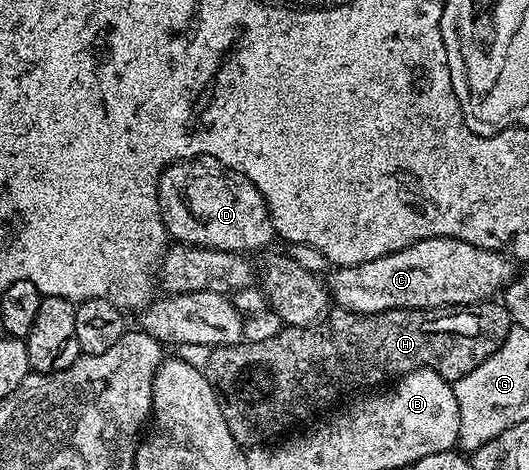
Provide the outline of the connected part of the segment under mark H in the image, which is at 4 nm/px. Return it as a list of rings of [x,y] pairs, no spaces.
[[[500,301],[422,311],[390,309],[369,315],[332,309],[320,322],[311,323],[308,327],[285,325],[278,337],[270,337],[270,341],[241,341],[225,343],[223,347],[213,347],[207,352],[208,364],[203,364],[202,370],[218,397],[222,417],[226,417],[226,425],[230,425],[234,441],[238,441],[241,447],[247,449],[259,447],[283,436],[283,431],[291,423],[310,418],[315,411],[330,406],[347,391],[356,391],[359,387],[376,389],[389,381],[409,375],[411,371],[433,371],[449,381],[466,377],[466,373],[478,369],[478,365],[486,361],[486,357],[490,357],[500,348],[502,341],[508,336],[508,330],[513,326],[510,313]]]

